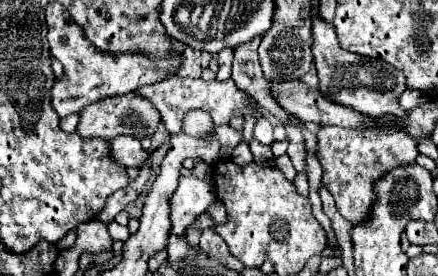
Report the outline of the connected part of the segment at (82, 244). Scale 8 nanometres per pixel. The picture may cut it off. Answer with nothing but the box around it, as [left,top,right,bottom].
[75,221,113,255]

